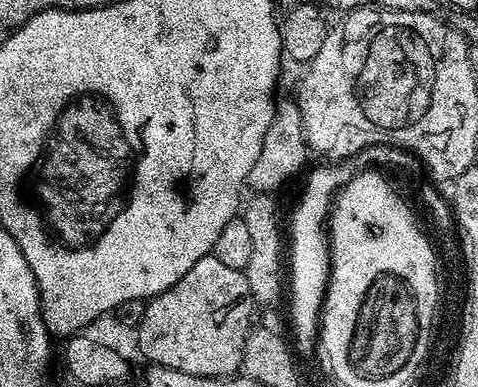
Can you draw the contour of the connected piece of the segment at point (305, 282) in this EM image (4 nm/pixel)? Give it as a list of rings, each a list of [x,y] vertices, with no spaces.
[[[374,148],[362,149],[350,159],[338,163],[327,163],[324,169],[315,169],[307,186],[303,189],[303,198],[295,209],[295,214],[289,217],[289,293],[291,289],[291,313],[293,323],[303,325],[303,329],[315,329],[315,333],[307,333],[307,337],[317,335],[317,325],[321,310],[327,307],[323,293],[323,281],[329,271],[334,270],[334,252],[331,246],[336,242],[334,220],[331,214],[337,214],[338,199],[344,194],[343,188],[357,175],[373,175],[380,172],[376,164],[379,151]]]

